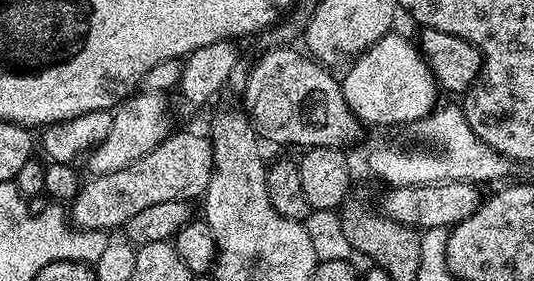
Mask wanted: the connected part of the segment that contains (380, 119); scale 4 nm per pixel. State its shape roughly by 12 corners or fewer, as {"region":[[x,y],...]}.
{"region":[[391,33],[341,76],[359,123],[417,124],[440,88],[419,44]]}

